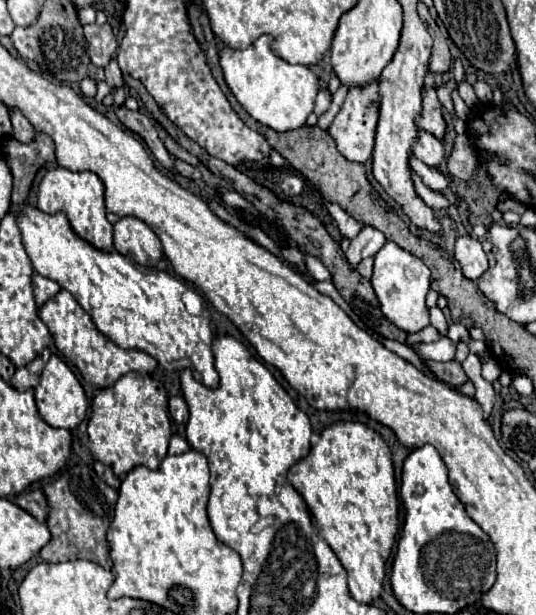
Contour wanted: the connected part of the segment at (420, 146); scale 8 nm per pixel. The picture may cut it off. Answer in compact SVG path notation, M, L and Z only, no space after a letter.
M418 129L418 139L414 141L414 155L420 161L424 161L428 167L442 165L444 157L446 157L442 143L434 135L430 135L426 131L420 131L420 129Z

